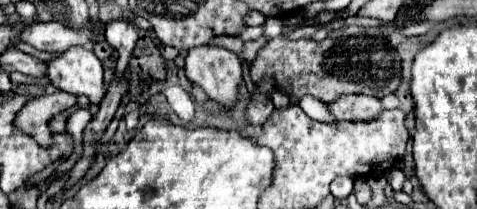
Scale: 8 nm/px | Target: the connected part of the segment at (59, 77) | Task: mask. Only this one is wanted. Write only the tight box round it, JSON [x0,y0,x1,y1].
[48,45,104,103]

